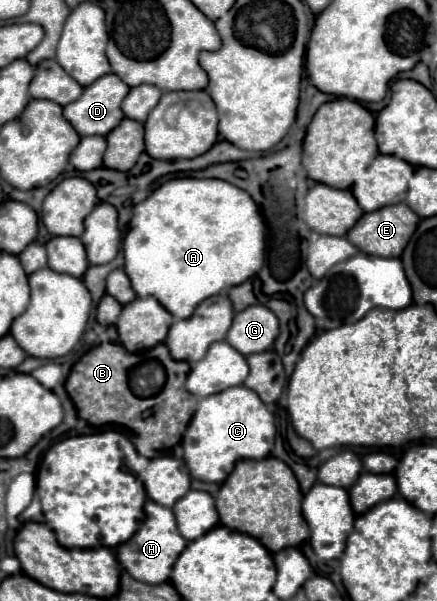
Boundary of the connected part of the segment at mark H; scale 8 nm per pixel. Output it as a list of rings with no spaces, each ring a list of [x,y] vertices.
[[[147,502],[145,504],[145,522],[141,524],[139,532],[129,542],[125,542],[117,548],[117,560],[139,582],[163,584],[169,580],[173,562],[177,560],[177,554],[181,554],[181,550],[187,544],[189,544],[189,540],[181,538],[181,534],[177,530],[173,510],[165,508],[157,502]]]

